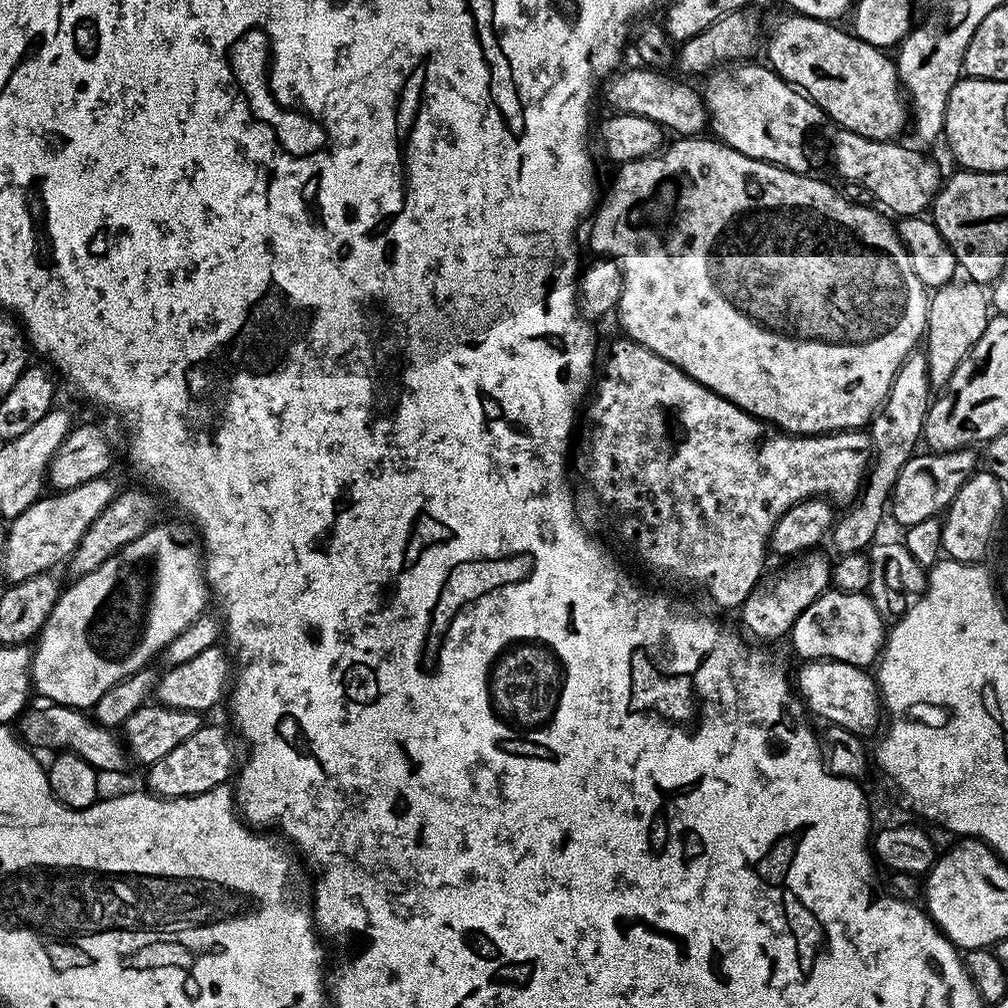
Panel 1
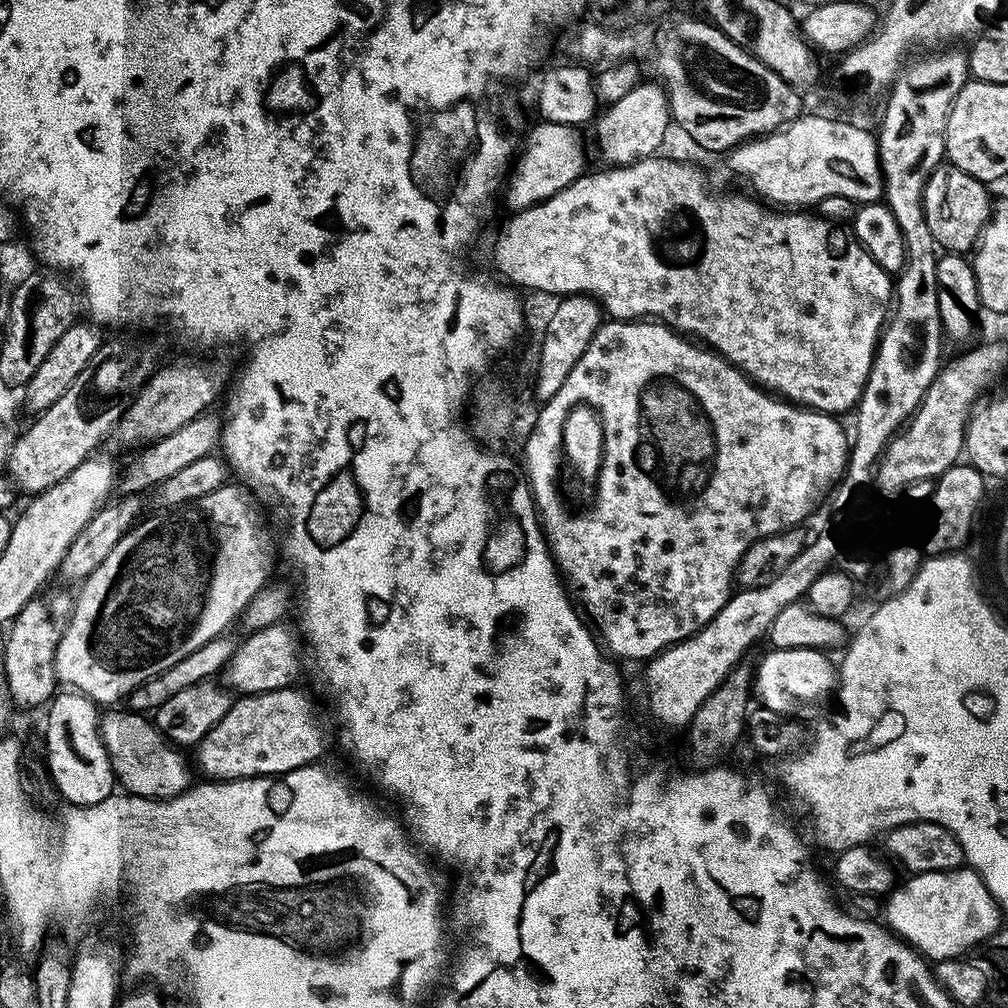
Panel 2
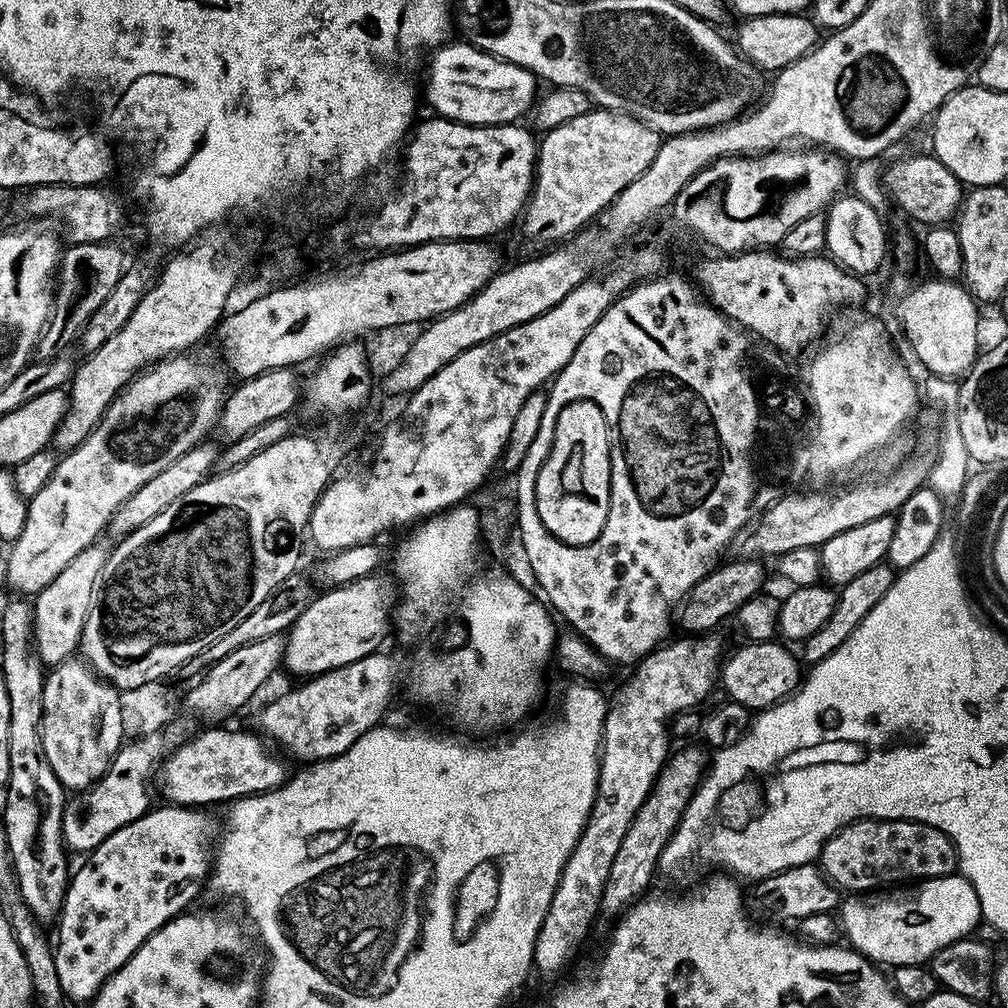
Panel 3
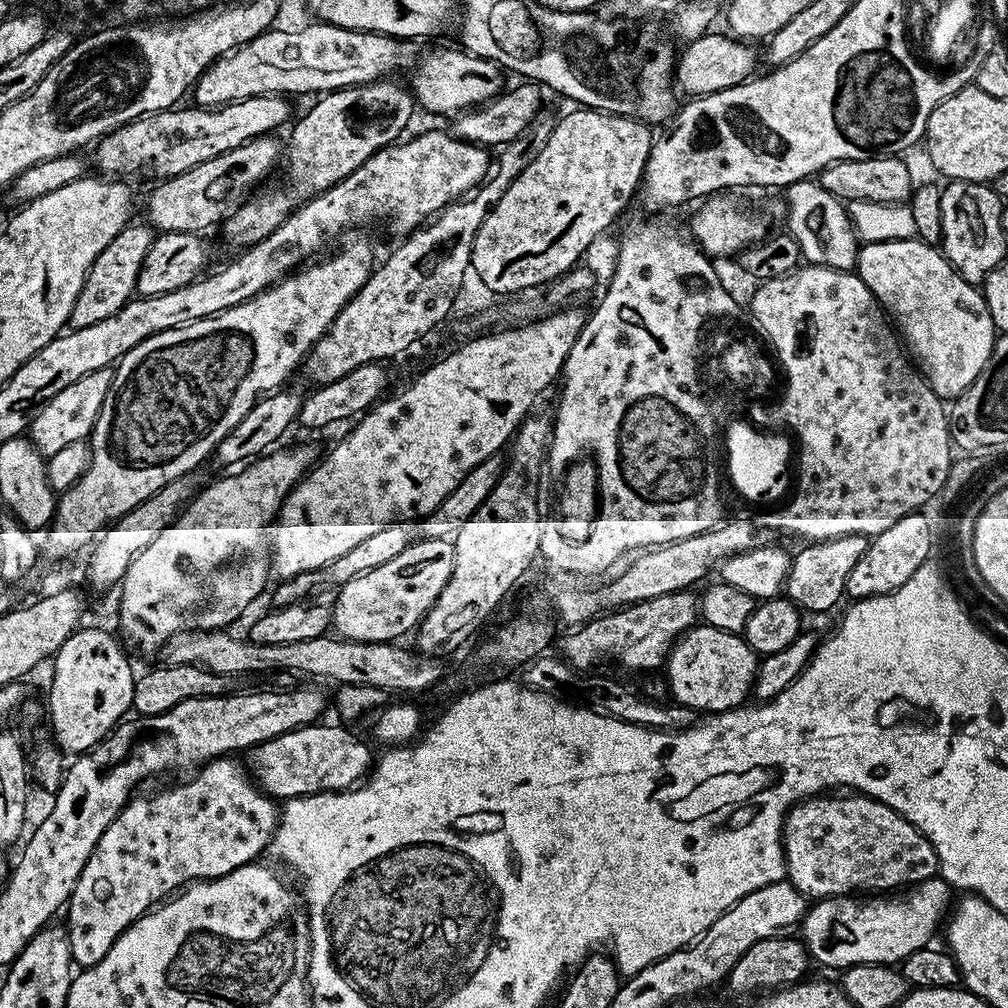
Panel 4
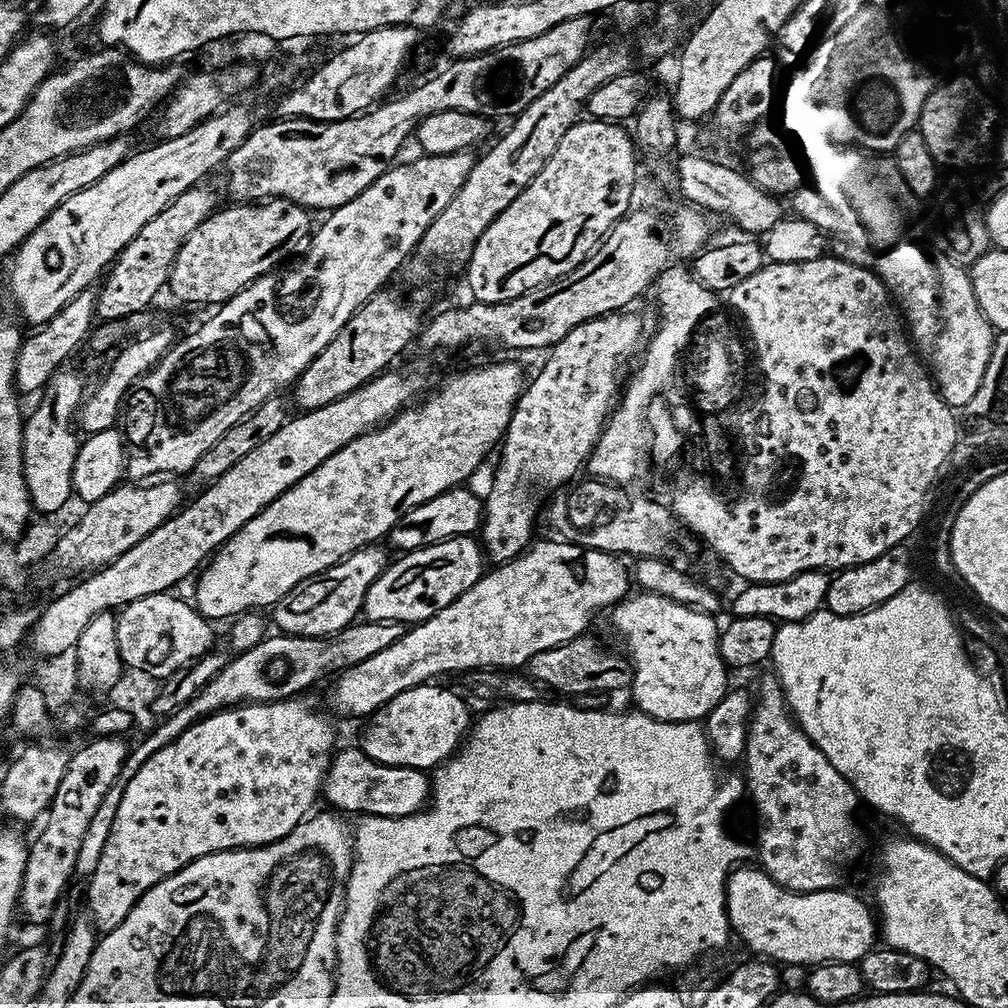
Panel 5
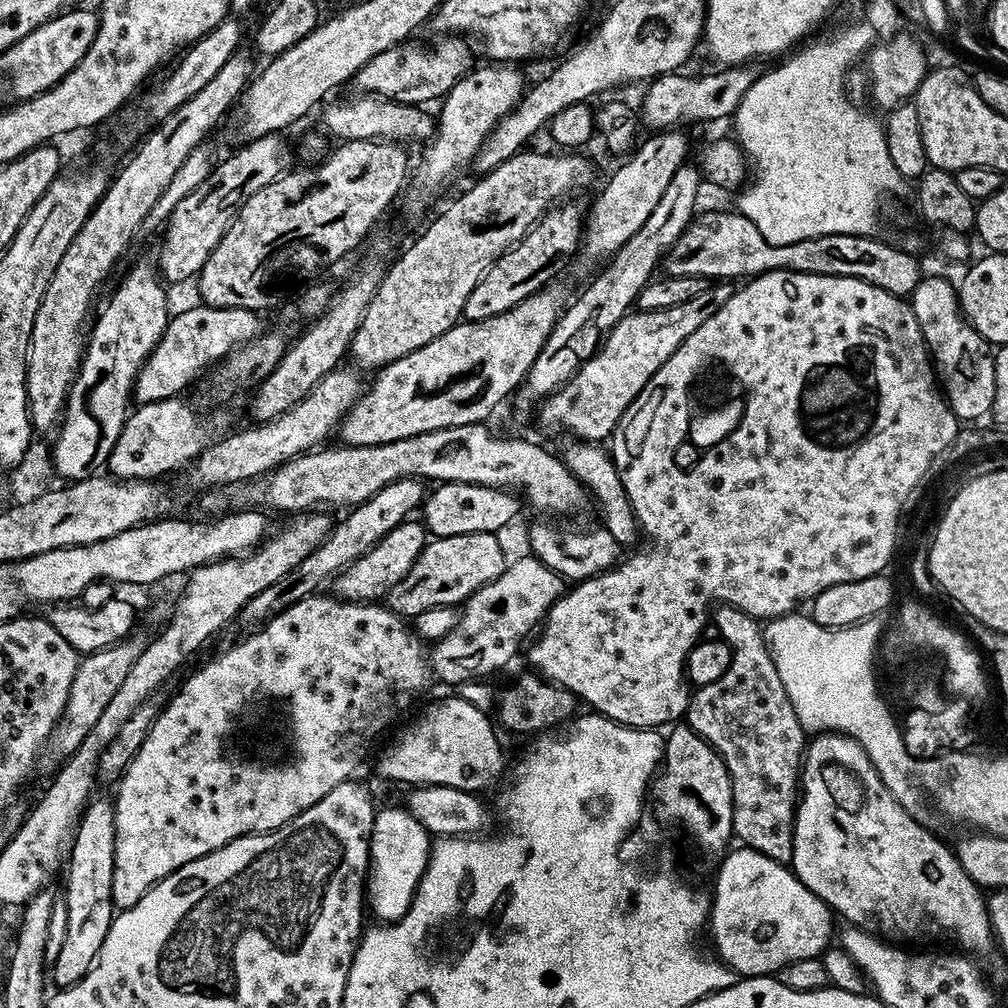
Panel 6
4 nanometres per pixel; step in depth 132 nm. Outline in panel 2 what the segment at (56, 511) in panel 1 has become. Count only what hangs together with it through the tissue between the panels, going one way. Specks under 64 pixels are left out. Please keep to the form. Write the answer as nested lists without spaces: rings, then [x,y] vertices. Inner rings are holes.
[[[209,410],[202,416],[196,416],[182,430],[174,430],[174,434],[166,434],[166,438],[153,440],[128,465],[123,465],[118,476],[118,488],[124,494],[144,494],[144,491],[155,489],[168,478],[173,477],[178,470],[185,469],[190,462],[195,462],[204,456],[213,455],[220,442],[221,417],[215,416],[215,411]]]

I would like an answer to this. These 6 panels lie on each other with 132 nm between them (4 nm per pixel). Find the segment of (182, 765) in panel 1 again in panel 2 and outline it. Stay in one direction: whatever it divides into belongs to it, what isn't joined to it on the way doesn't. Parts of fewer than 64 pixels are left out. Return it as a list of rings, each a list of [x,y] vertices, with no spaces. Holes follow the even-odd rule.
[[[297,686],[279,688],[273,692],[253,692],[233,699],[230,710],[222,714],[222,722],[205,734],[195,745],[196,764],[201,777],[212,782],[248,780],[251,776],[280,776],[290,770],[298,770],[307,764],[315,764],[324,752],[324,728],[316,713],[316,704]]]

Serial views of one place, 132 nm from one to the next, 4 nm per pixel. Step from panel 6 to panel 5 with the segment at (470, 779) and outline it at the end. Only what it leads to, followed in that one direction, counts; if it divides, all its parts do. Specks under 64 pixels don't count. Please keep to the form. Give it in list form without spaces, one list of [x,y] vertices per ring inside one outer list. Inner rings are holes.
[[[443,683],[419,684],[413,688],[402,690],[402,694],[390,698],[390,702],[386,702],[377,712],[367,717],[365,724],[368,725],[365,726],[364,733],[358,740],[359,748],[367,756],[374,758],[374,762],[390,766],[432,770],[445,763],[461,747],[470,728],[470,719],[468,720],[468,708],[464,705],[463,698],[458,693],[443,688],[440,684]]]

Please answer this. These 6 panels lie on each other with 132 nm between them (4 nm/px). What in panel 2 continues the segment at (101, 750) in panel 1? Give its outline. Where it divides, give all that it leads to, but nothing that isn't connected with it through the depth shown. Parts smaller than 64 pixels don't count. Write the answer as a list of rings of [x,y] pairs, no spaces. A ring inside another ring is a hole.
[[[116,710],[105,711],[99,717],[99,729],[101,742],[113,768],[115,783],[125,793],[151,800],[168,800],[186,791],[193,780],[188,773],[188,764],[184,761],[185,753],[169,742],[147,715],[131,710],[112,711]]]

